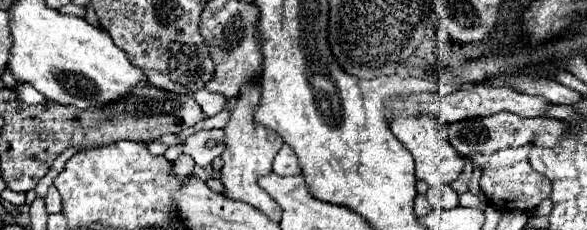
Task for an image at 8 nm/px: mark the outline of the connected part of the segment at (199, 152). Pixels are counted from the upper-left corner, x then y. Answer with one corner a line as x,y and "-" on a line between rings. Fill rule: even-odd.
199,130
183,142
183,154
193,156
199,166
209,166
223,154
223,130

